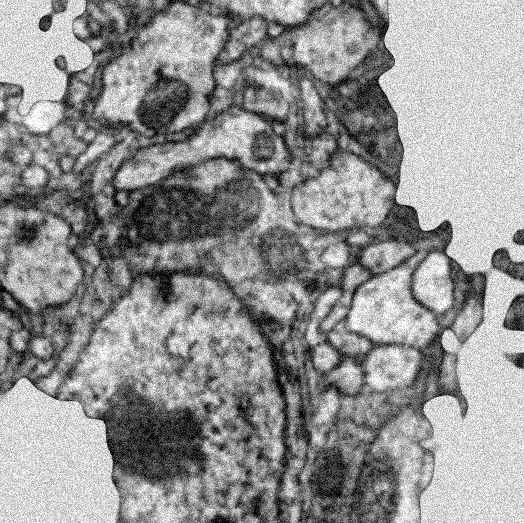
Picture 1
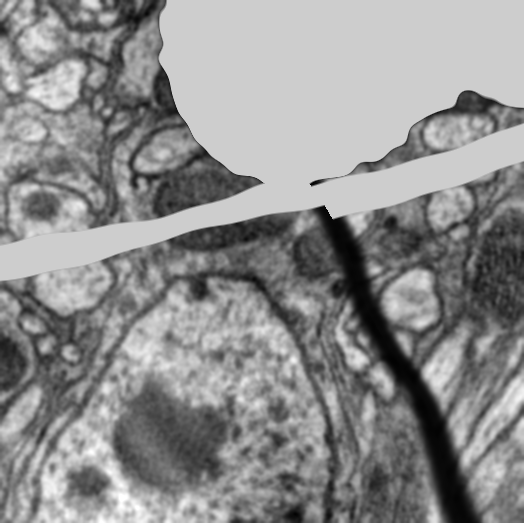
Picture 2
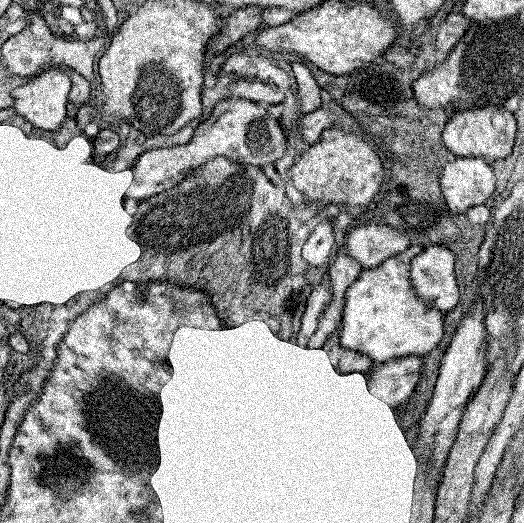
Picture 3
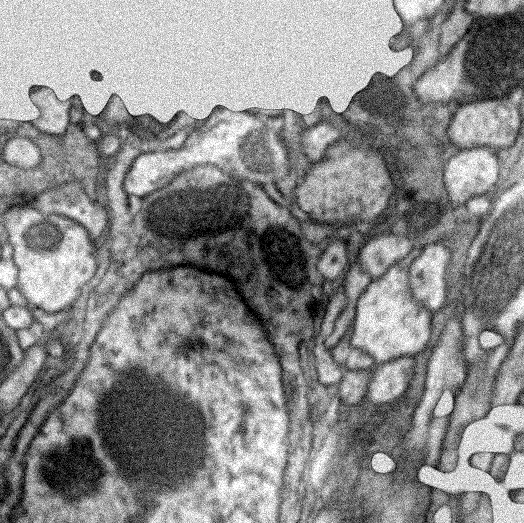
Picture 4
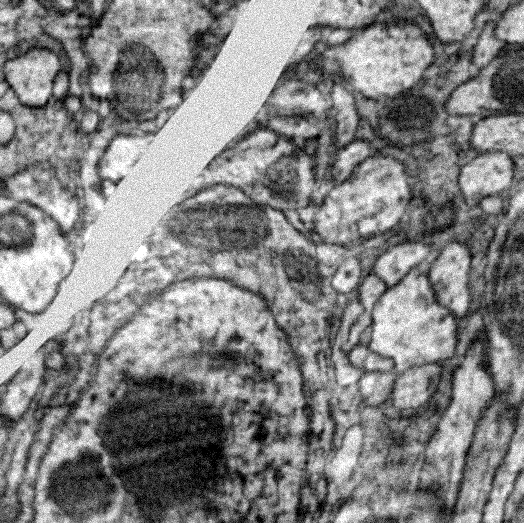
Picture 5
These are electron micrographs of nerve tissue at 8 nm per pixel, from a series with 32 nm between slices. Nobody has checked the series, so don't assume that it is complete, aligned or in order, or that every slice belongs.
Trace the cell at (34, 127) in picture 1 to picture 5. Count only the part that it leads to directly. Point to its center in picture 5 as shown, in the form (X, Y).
(33, 78)

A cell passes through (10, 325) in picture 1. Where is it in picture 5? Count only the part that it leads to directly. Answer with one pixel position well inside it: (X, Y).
(0, 316)

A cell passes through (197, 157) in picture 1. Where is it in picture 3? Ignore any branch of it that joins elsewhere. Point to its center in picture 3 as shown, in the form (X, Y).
(242, 131)

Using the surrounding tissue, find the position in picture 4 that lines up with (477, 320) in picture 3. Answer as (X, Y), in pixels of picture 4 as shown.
(457, 320)

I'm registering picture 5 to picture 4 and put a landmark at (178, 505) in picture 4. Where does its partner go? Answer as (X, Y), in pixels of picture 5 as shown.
(187, 516)

